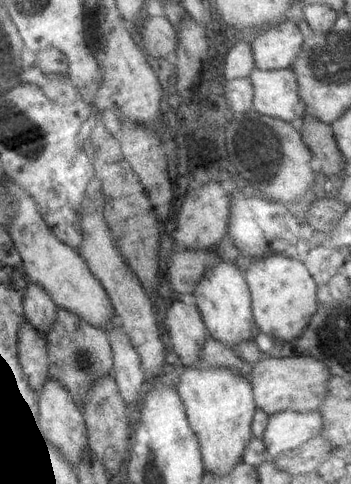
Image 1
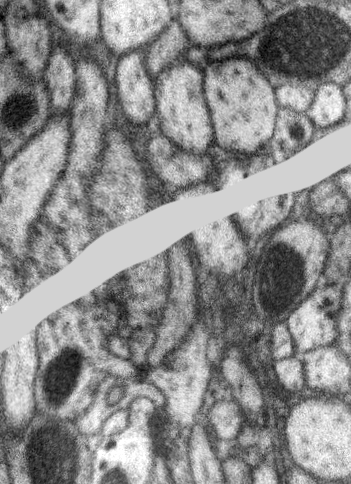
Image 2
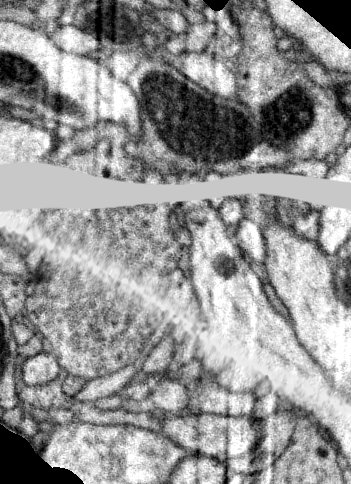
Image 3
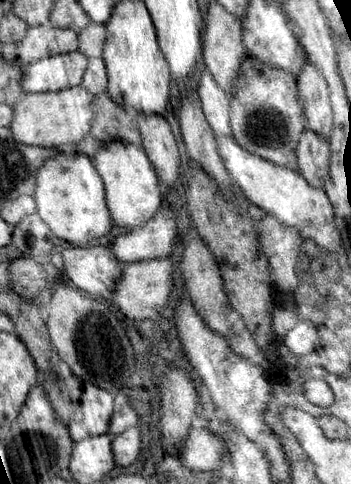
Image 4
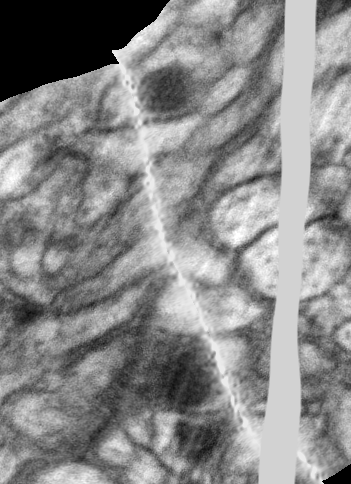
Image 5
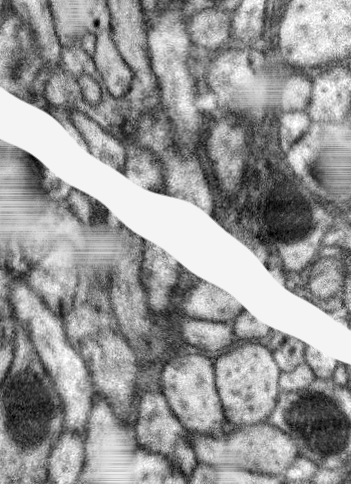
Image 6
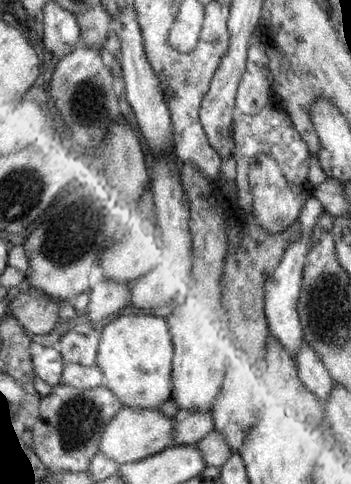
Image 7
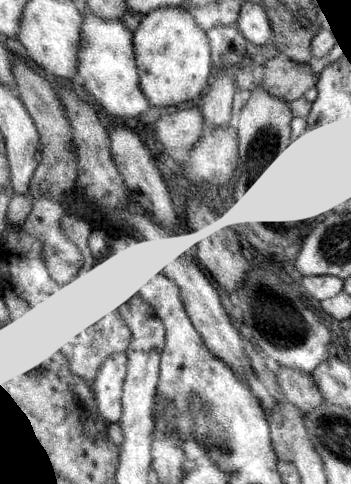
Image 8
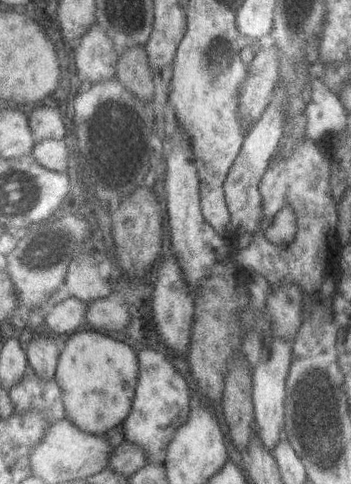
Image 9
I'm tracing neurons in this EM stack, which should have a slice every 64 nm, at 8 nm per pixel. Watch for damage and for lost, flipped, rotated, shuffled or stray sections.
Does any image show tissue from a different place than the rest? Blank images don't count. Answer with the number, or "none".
3

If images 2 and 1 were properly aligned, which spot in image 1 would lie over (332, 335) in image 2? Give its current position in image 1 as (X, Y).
(297, 75)

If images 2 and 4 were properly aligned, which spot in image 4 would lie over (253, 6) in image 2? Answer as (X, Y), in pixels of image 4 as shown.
(25, 117)

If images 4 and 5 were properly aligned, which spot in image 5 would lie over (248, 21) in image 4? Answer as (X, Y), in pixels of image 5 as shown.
(235, 7)

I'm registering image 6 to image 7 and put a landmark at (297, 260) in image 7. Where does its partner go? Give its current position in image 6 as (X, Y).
(51, 353)

